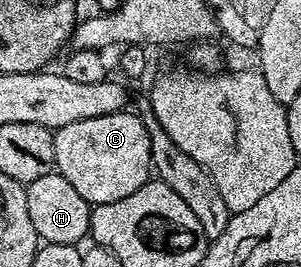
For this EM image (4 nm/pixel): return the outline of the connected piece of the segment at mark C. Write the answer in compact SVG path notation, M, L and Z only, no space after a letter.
M132 110L85 118L83 122L70 122L70 126L55 129L54 158L55 171L86 198L89 206L118 202L118 198L134 194L134 190L148 183L153 171L146 126Z

